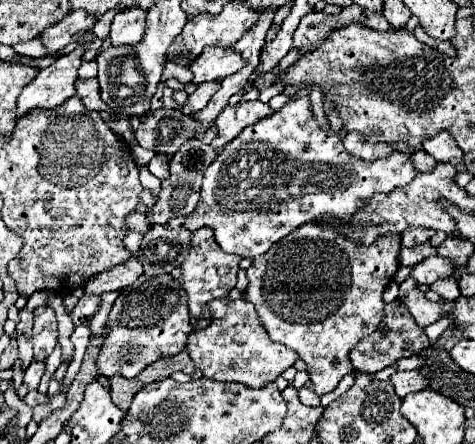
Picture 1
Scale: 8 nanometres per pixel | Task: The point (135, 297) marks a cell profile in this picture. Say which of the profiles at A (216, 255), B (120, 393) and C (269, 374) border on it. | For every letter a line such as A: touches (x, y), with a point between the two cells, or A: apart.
A: touches (187, 299)
B: touches (124, 376)
C: touches (187, 337)

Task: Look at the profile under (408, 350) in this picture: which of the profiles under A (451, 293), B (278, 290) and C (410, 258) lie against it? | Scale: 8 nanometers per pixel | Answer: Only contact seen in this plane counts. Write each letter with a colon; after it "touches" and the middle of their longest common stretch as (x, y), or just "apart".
A: apart
B: touches (364, 338)
C: apart

